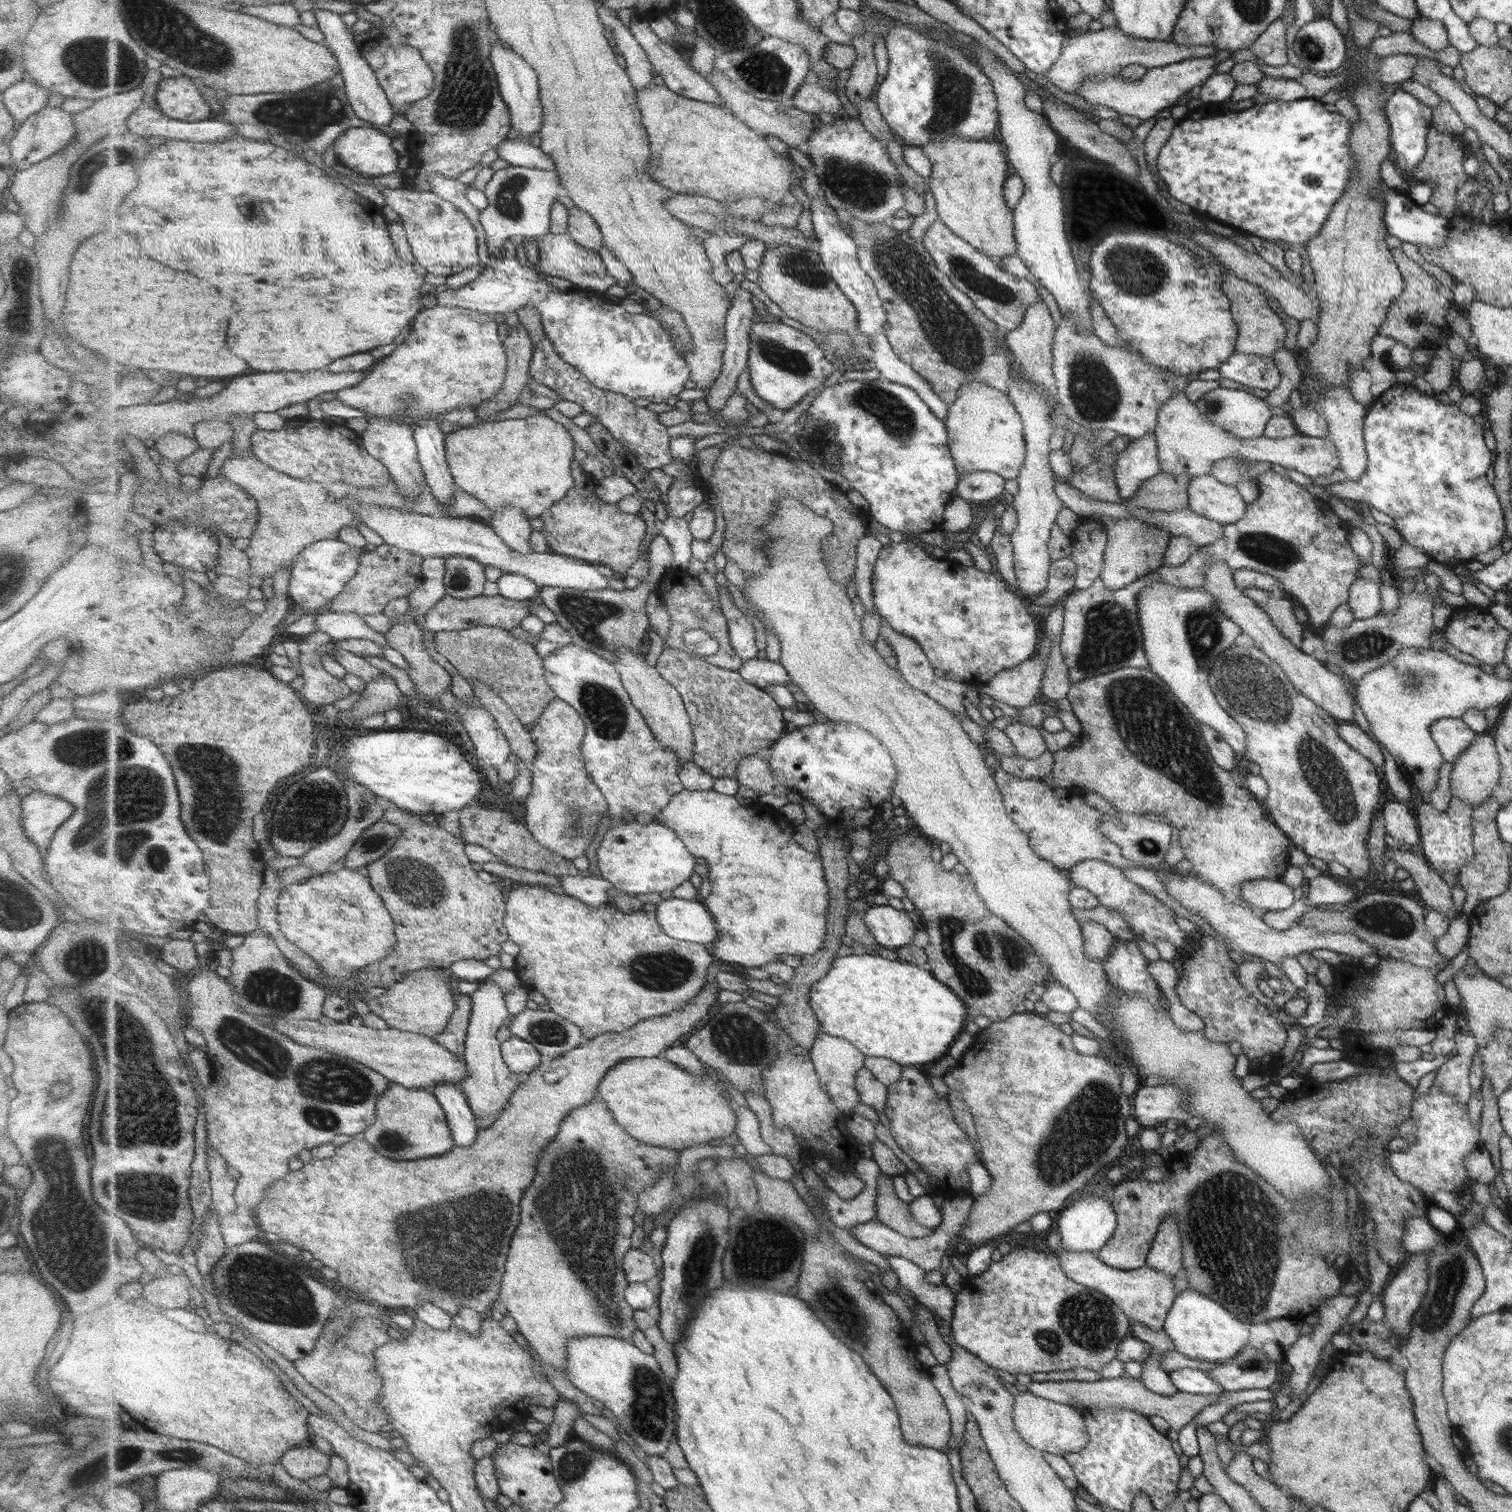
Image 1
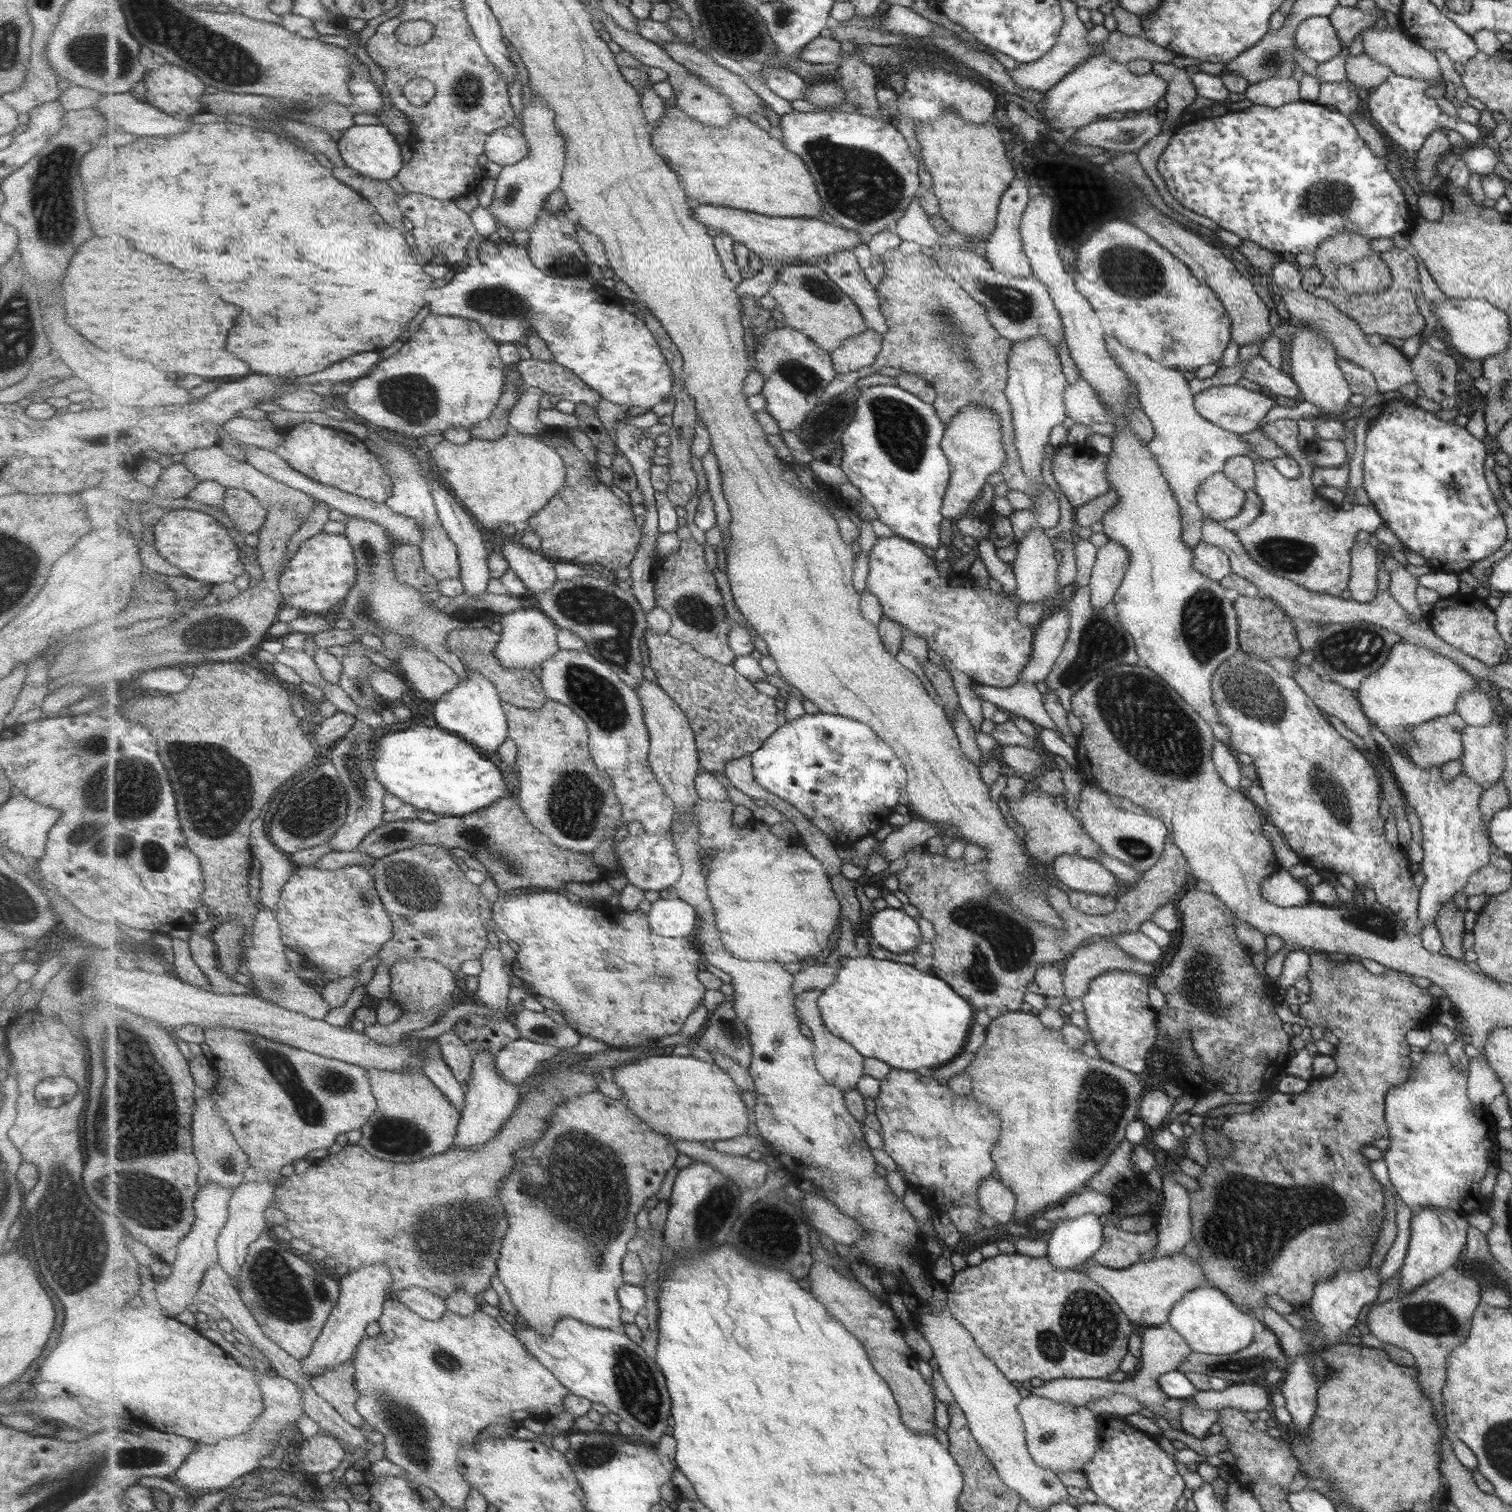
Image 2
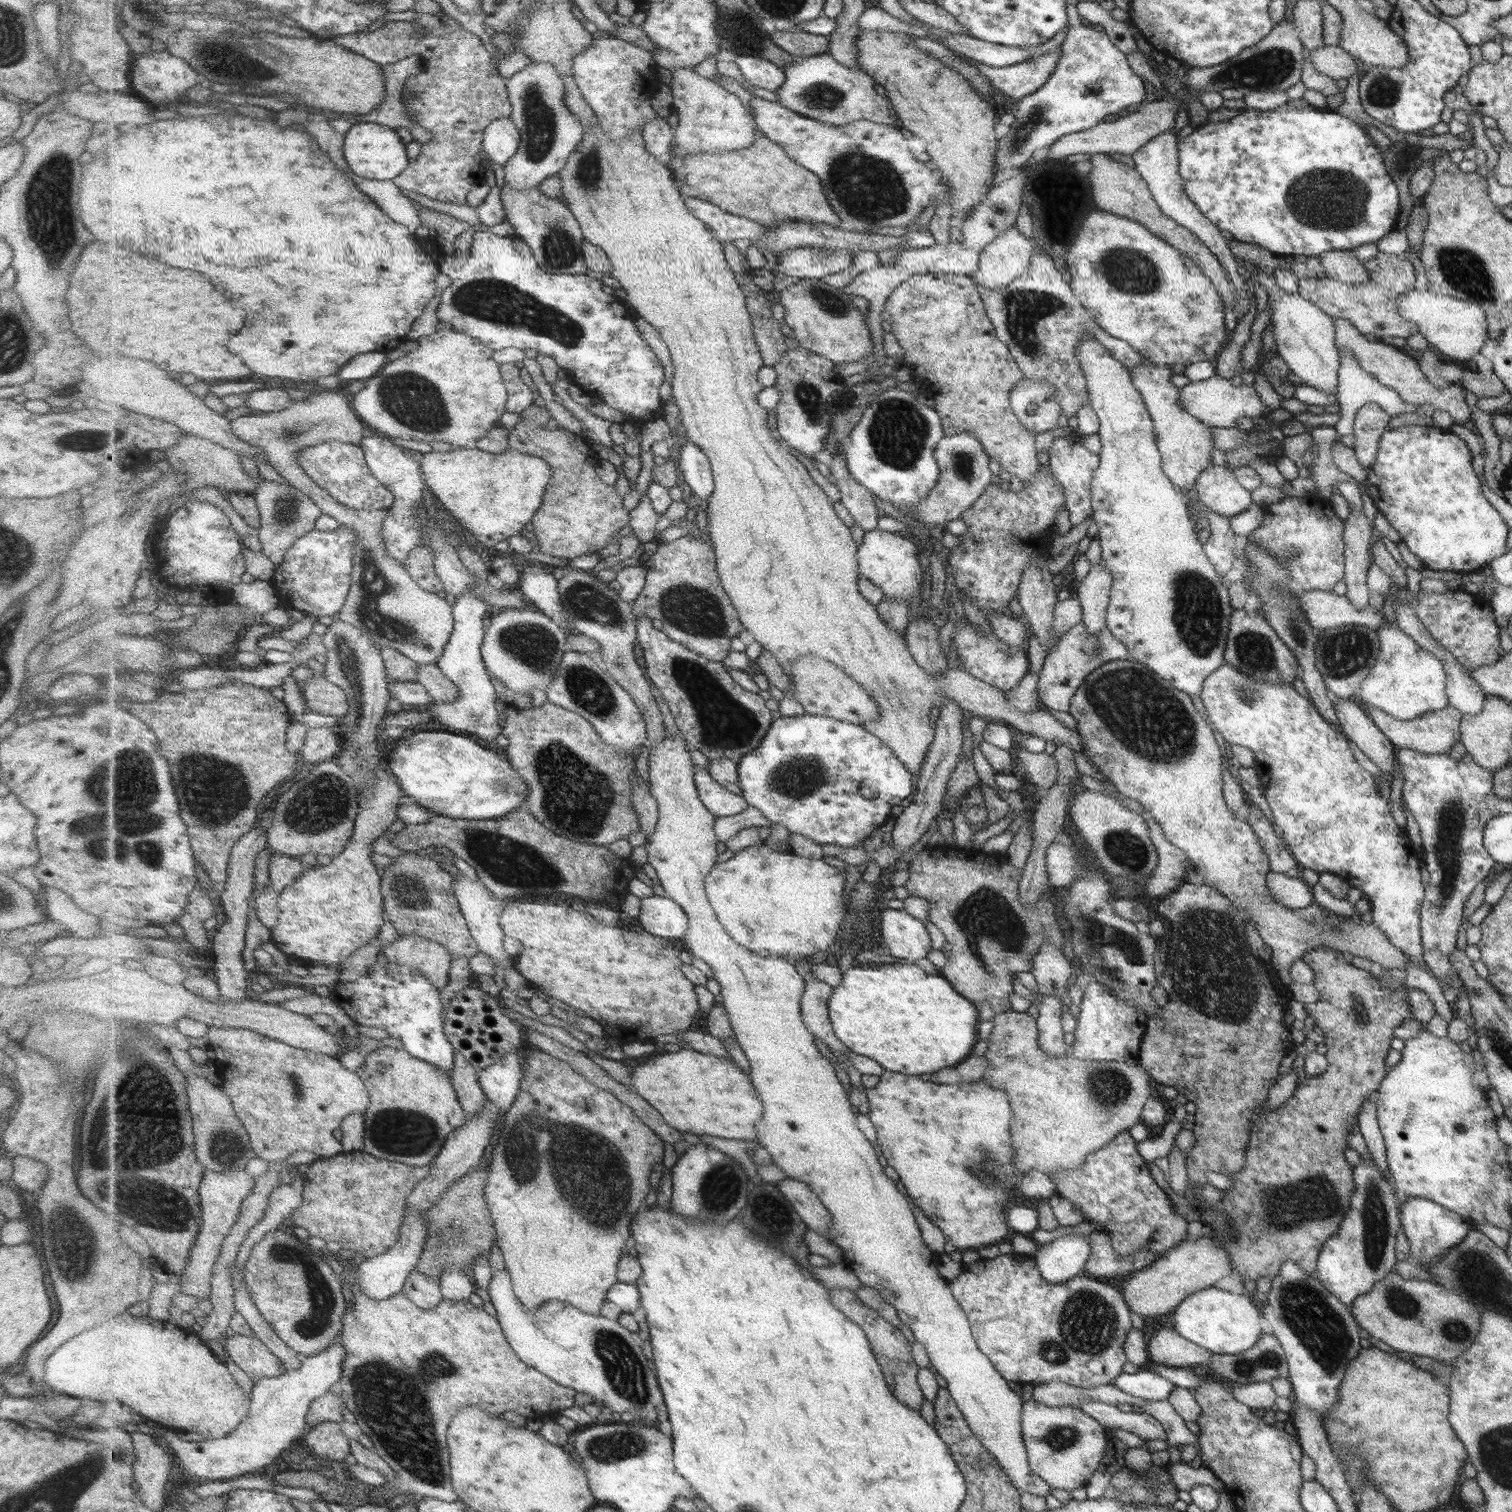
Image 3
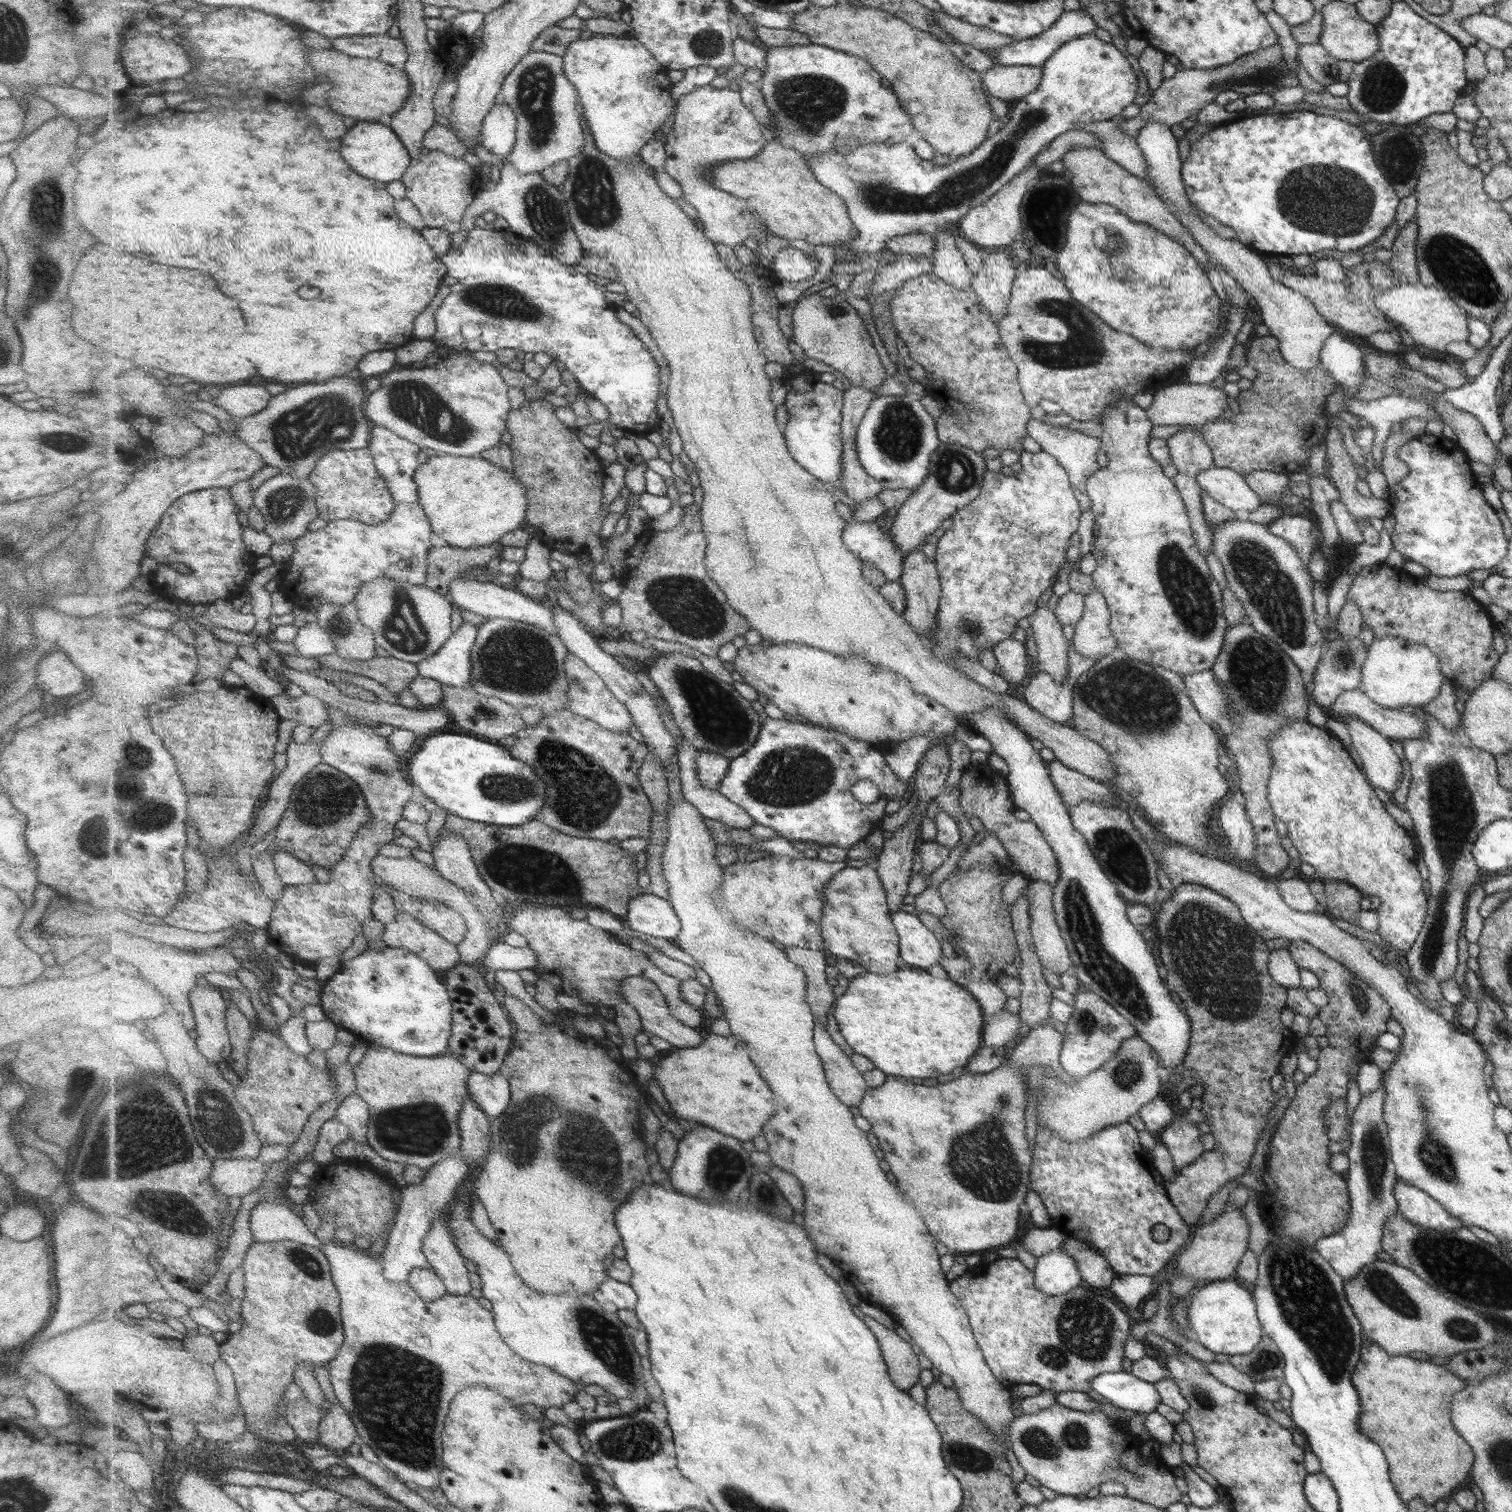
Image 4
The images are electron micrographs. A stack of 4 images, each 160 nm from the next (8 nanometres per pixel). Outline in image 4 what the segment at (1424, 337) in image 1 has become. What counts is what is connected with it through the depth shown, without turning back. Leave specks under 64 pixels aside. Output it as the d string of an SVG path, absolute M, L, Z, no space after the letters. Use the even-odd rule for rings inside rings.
M1373 260L1369 263L1359 263L1350 267L1345 271L1343 278L1343 292L1341 292L1341 282L1337 282L1339 290L1335 294L1331 294L1331 290L1327 290L1327 286L1321 286L1317 278L1303 278L1303 276L1283 276L1279 283L1283 282L1285 286L1291 286L1293 290L1299 290L1309 302L1315 306L1315 311L1323 316L1323 320L1331 323L1339 329L1347 332L1353 332L1358 336L1367 336L1373 332L1391 332L1396 335L1398 327L1375 307L1374 298L1383 292L1397 285L1397 281L1393 279L1393 273L1389 266L1383 262Z

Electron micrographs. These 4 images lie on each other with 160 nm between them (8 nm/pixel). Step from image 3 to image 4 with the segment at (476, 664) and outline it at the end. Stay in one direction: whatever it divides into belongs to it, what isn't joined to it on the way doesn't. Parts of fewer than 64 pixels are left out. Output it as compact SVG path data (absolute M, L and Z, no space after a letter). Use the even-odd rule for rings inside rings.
M461 624L444 647L430 659L422 660L417 668L422 677L429 677L449 686L470 688L471 649L480 627Z

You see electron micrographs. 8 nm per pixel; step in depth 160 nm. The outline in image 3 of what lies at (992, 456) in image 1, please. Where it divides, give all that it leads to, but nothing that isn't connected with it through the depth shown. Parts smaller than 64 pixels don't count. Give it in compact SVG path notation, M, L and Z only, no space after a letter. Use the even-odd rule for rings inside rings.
M968 432L943 436L934 446L933 455L938 463L938 480L926 497L914 504L912 514L923 526L931 524L942 528L946 521L961 518L961 514L974 504L990 484L992 474L987 467L989 455L982 449L981 442Z

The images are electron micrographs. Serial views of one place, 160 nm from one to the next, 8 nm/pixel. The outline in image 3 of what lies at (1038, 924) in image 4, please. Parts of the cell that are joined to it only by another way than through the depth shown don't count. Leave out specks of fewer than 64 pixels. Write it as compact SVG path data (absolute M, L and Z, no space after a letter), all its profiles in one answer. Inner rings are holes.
M1053 943L1039 945L1033 956L1030 972L1038 991L1045 996L1062 996L1066 992L1068 980L1075 973L1075 966L1065 959L1061 949Z

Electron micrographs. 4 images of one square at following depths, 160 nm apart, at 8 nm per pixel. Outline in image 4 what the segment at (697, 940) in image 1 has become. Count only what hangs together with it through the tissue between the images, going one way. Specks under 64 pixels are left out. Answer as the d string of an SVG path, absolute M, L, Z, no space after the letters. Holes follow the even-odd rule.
M649 891L630 902L623 922L637 932L666 938L669 942L675 942L682 932L682 922L670 901Z

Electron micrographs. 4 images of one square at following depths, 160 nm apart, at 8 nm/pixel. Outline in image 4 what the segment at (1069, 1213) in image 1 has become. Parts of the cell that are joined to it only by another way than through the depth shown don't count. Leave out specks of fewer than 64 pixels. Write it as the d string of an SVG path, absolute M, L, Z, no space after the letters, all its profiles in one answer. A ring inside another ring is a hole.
M1063 1251L1048 1252L1036 1261L1034 1286L1047 1296L1059 1296L1083 1284L1074 1259Z

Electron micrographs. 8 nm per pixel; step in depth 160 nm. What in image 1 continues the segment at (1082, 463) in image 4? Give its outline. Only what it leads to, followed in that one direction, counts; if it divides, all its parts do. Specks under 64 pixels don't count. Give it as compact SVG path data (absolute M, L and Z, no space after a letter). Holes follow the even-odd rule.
M1093 461L1080 470L1072 471L1069 476L1066 476L1066 483L1095 500L1099 499L1108 503L1120 502L1113 473L1104 475L1099 461Z

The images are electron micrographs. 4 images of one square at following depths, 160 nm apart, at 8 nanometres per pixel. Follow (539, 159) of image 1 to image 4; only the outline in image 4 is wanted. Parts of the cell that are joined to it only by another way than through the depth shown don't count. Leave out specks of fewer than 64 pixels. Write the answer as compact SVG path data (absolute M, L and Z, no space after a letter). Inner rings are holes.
M502 100L483 120L481 146L491 154L507 158L514 151L517 129L518 118L513 107Z

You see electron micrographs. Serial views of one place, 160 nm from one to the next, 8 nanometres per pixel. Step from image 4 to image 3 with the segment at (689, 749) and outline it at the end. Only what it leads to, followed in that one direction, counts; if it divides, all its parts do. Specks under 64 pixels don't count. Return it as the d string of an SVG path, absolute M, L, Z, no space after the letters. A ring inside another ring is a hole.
M695 766L695 782L703 805L711 811L716 818L737 816L745 812L748 803L740 794L734 794L721 787L705 768Z

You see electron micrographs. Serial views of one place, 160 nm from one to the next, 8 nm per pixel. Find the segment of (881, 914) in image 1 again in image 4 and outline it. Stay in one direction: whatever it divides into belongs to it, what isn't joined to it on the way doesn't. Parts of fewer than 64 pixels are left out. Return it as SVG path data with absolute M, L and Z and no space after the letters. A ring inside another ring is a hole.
M899 911L894 912L893 916L895 926L898 928L900 936L900 950L902 952L902 963L904 964L904 967L900 968L893 974L885 975L866 971L851 979L845 993L837 999L837 1002L834 1005L834 1016L837 1020L839 1031L845 1038L848 1046L850 1046L855 1053L862 1054L869 1058L869 1060L872 1060L875 1063L875 1066L885 1072L885 1074L903 1076L913 1081L921 1078L937 1078L939 1074L949 1074L949 1072L951 1072L953 1068L957 1068L957 1066L965 1067L967 1060L970 1060L970 1058L974 1056L976 1053L975 1050L977 1050L979 1044L981 1044L981 1028L984 1028L983 1016L981 1016L981 1010L979 1010L977 1001L974 998L971 998L963 988L959 988L957 984L953 984L953 981L950 979L933 978L933 976L929 976L929 973L923 972L922 968L929 968L929 966L937 964L939 958L941 958L941 948L939 948L939 942L935 940L935 936L933 936L927 928L921 926L921 922L913 916L913 913Z

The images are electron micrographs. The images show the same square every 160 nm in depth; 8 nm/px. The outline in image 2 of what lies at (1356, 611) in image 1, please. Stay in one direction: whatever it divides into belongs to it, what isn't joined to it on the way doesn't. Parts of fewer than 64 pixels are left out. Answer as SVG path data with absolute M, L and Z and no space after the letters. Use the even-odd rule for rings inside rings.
M1355 538L1354 544L1350 548L1349 557L1350 578L1347 590L1349 590L1350 598L1360 603L1368 603L1377 594L1375 573L1378 571L1379 566L1377 566L1375 549L1368 540L1362 543Z

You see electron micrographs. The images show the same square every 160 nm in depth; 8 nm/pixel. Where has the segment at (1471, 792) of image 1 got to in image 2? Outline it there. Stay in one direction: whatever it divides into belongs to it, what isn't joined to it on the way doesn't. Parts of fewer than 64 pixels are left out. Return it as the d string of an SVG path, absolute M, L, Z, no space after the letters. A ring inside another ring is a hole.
M1494 716L1487 726L1463 727L1461 734L1462 754L1461 754L1461 774L1467 775L1471 780L1487 790L1491 784L1495 784L1505 773L1506 760L1503 758L1503 750L1497 750L1503 742L1503 726L1501 726L1500 716Z

